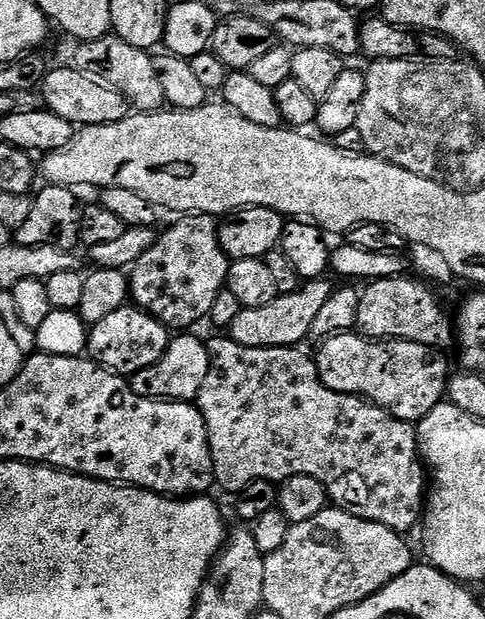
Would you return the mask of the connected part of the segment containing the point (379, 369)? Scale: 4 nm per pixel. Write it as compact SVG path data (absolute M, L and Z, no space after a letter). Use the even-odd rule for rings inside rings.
M358 333L346 335L334 335L332 339L326 339L324 343L318 344L319 355L314 356L319 366L321 381L329 389L346 395L358 395L369 403L376 403L381 409L385 409L393 417L401 421L415 425L424 419L438 403L444 402L447 393L447 359L442 350L425 345L417 345L413 341L401 341L400 339L388 339L376 341L365 339Z

